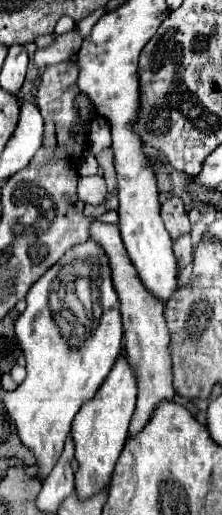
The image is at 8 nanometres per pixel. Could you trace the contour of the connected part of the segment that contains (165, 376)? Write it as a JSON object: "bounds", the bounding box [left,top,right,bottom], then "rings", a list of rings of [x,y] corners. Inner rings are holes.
{"bounds":[91,222,175,436],"rings":[[[95,222],[91,226],[91,238],[99,242],[111,262],[111,272],[113,272],[113,284],[121,300],[121,312],[123,312],[123,328],[127,334],[125,340],[125,352],[131,358],[131,364],[135,366],[137,382],[139,382],[139,394],[137,394],[137,406],[135,414],[129,424],[129,436],[137,436],[141,428],[145,428],[147,420],[153,416],[157,406],[161,402],[172,401],[175,396],[173,390],[173,372],[171,372],[171,356],[169,356],[169,332],[165,326],[163,310],[165,304],[157,300],[143,284],[141,278],[137,276],[137,270],[133,268],[133,262],[129,260],[129,254],[125,252],[123,240],[119,236],[119,228],[113,224],[103,224]]]}

